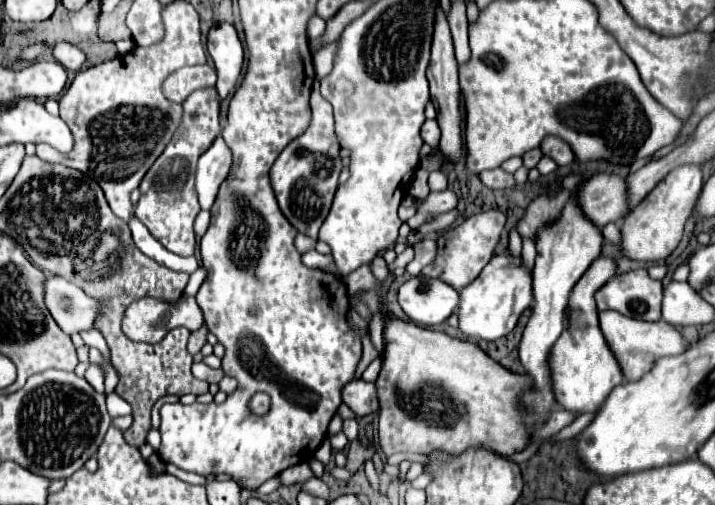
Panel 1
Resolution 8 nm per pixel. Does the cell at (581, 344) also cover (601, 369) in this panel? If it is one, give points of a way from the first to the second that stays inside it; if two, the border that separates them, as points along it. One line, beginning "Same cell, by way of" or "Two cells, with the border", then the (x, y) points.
Same cell, by way of (584, 363)

